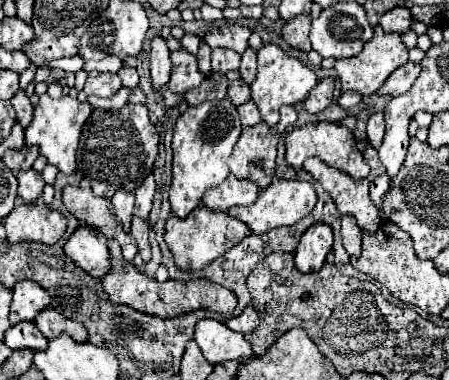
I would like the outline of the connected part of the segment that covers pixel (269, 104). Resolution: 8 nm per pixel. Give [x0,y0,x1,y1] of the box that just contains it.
[251,43,317,127]

